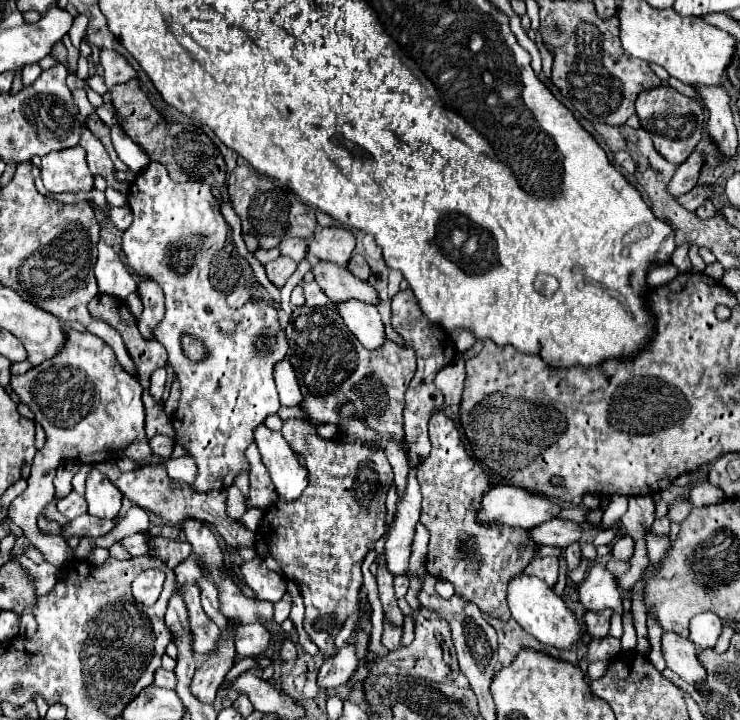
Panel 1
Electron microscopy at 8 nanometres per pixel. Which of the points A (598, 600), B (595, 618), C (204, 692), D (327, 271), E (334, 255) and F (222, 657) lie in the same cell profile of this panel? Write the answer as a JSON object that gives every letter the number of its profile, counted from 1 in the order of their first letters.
{"A":1,"B":2,"C":3,"D":4,"E":5,"F":3}

